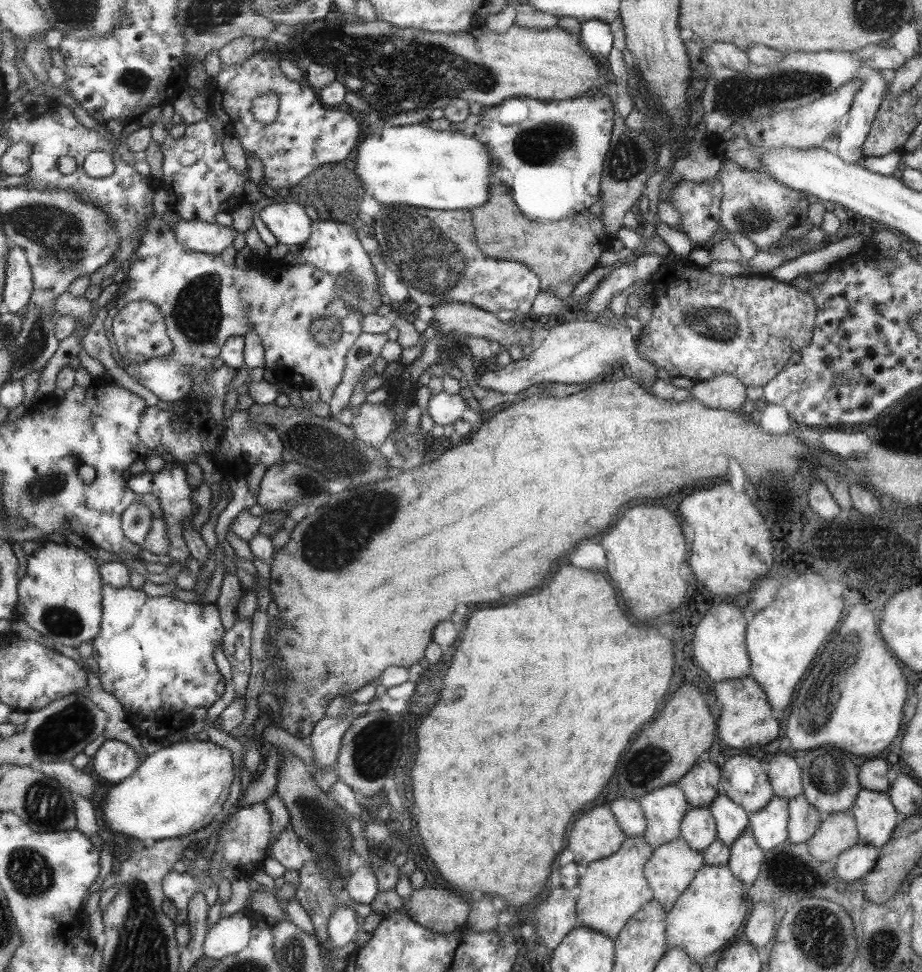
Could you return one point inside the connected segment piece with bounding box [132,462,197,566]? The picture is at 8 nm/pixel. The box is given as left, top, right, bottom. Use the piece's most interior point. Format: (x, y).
(169, 486)

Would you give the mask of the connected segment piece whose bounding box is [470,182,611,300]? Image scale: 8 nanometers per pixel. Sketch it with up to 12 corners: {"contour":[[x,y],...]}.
{"contour":[[495,182],[471,209],[483,256],[561,300],[611,240],[587,210],[532,221]]}

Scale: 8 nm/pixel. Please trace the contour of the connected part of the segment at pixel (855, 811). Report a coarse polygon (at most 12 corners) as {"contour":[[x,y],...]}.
{"contour":[[862,789],[849,809],[859,843],[880,849],[897,826],[887,793]]}

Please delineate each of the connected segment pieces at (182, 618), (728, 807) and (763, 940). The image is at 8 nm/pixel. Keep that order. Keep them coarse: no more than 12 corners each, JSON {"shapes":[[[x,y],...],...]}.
{"shapes":[[[104,585],[102,688],[140,736],[223,694],[219,612]],[[724,793],[708,806],[725,846],[748,828],[748,813]],[[755,902],[742,940],[759,948],[773,938],[774,907]]]}

